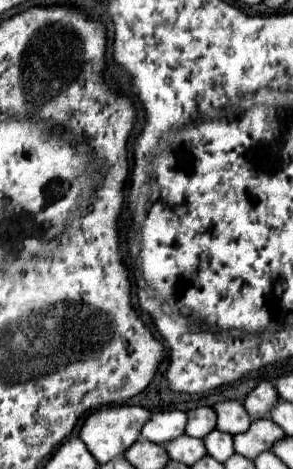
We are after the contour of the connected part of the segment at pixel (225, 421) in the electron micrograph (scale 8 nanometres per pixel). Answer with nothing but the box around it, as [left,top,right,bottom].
[213,400,251,434]

